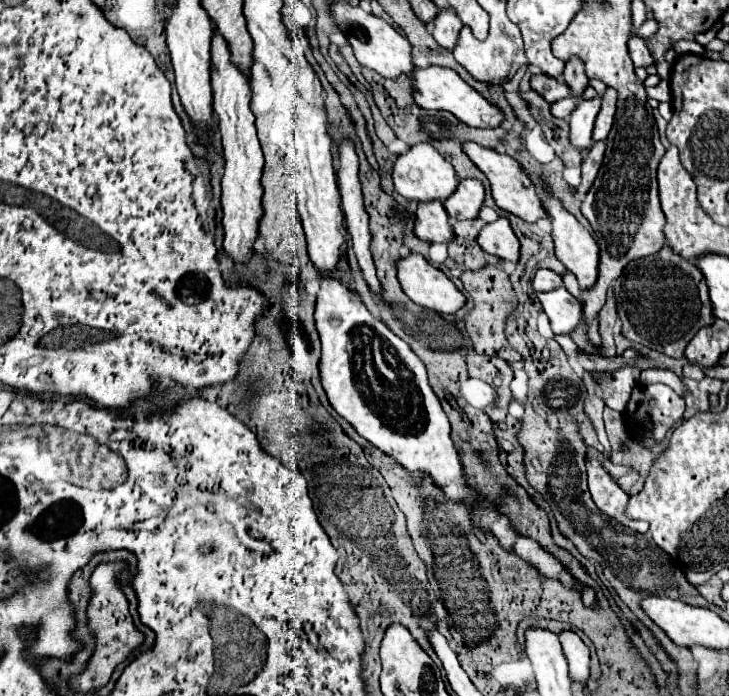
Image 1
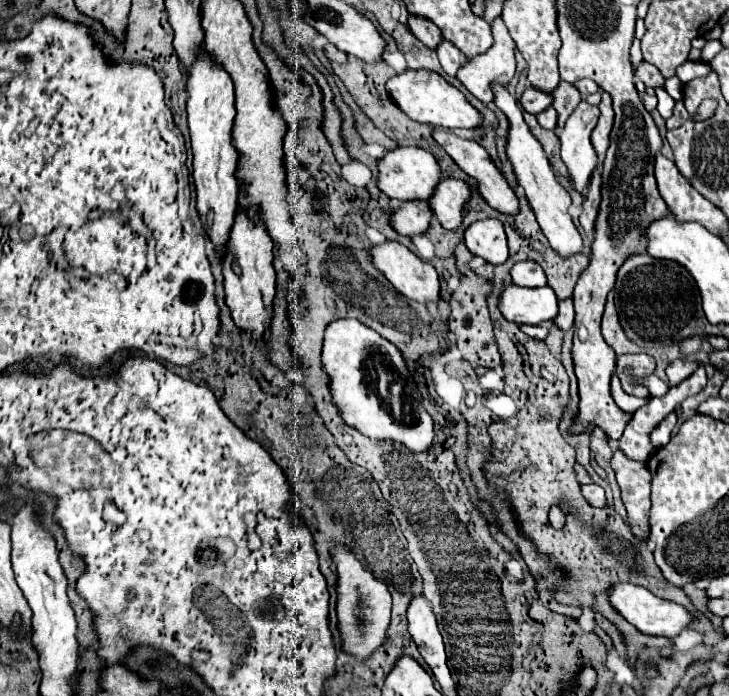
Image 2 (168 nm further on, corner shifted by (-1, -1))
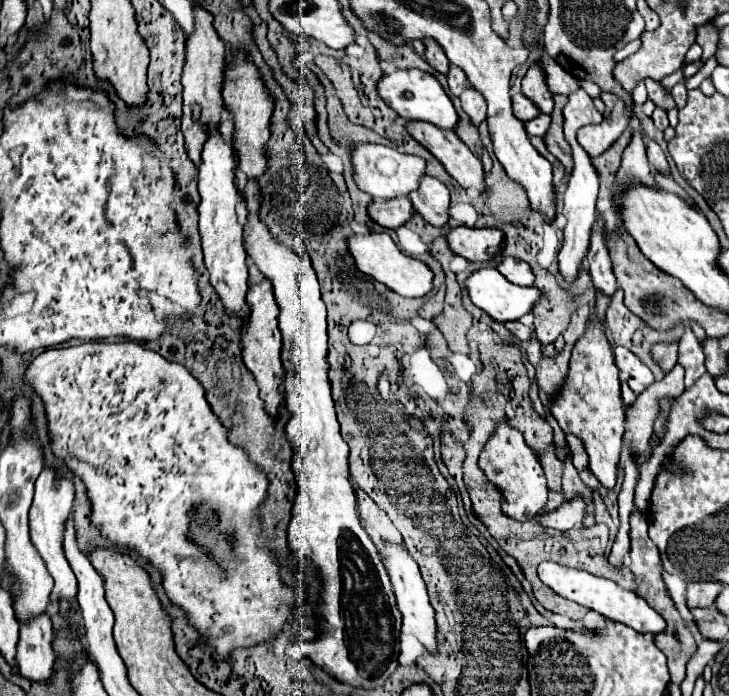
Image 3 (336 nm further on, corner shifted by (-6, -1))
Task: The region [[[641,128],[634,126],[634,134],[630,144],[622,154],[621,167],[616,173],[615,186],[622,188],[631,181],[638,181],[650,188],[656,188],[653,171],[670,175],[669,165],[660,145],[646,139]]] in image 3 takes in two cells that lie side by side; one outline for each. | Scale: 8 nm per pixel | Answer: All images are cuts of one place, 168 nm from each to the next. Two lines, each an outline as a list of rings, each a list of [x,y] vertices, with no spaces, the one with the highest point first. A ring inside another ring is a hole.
[[[638,125],[634,126],[634,134],[630,144],[622,154],[621,167],[616,173],[615,186],[622,188],[631,181],[638,181],[650,188],[656,188],[652,167],[647,161],[644,133]]]
[[[644,139],[647,153],[647,161],[652,167],[653,171],[659,171],[663,174],[670,175],[669,165],[666,159],[664,151],[661,149],[660,145],[651,139]]]

